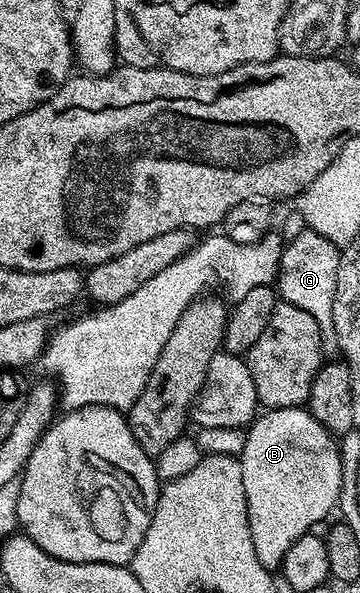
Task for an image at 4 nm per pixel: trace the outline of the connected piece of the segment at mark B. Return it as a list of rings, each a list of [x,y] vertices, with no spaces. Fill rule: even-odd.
[[[309,408],[266,409],[246,429],[240,460],[252,547],[256,547],[261,565],[274,571],[296,539],[335,512],[342,486],[338,441],[312,416]]]

